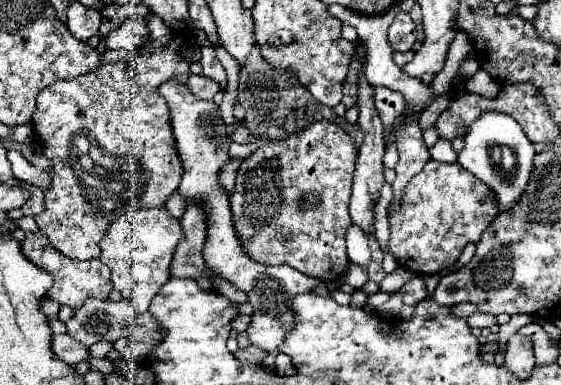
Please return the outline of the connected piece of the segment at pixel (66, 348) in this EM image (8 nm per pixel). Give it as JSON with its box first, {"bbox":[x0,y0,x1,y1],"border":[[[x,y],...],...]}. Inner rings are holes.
{"bbox":[52,334,90,364],"border":[[[68,334],[62,336],[54,336],[52,338],[52,350],[56,352],[56,356],[60,360],[64,360],[66,364],[80,364],[86,362],[90,358],[88,346],[76,342],[74,338],[70,338]]]}

